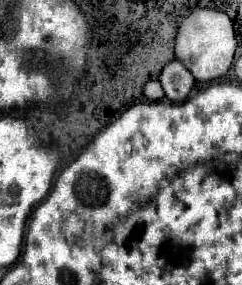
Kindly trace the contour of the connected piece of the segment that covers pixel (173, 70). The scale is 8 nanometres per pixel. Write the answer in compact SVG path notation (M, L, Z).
M172 60L164 66L160 74L160 82L166 98L172 102L186 100L190 90L194 88L194 76L190 76L190 72L182 66L180 60Z

